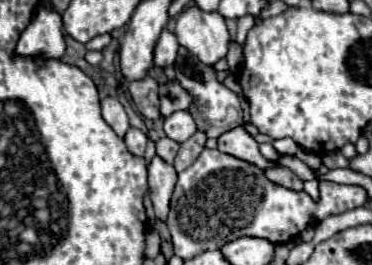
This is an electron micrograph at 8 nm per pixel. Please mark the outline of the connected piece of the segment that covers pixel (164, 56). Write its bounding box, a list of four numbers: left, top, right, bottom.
[154,30,180,68]

